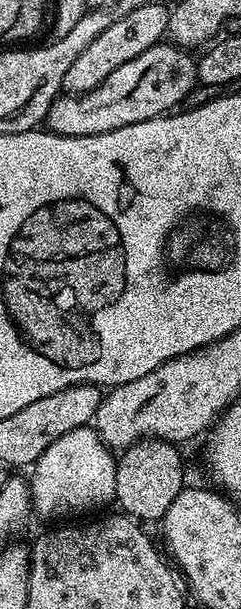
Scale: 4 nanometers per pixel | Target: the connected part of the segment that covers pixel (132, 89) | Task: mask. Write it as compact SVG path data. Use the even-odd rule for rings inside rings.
M163 41L144 49L144 53L132 57L132 61L124 61L120 69L112 69L112 73L108 73L108 77L104 77L96 89L83 95L59 95L48 109L44 127L64 137L112 133L112 129L124 129L124 125L136 125L140 121L173 112L185 102L197 83L198 64L195 56L189 50Z

